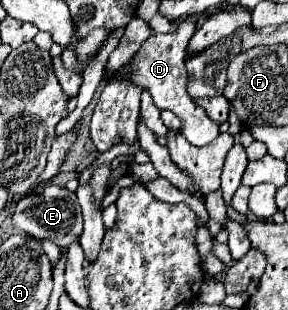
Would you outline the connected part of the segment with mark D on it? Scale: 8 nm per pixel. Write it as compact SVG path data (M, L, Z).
M184 21L172 33L166 33L166 35L154 33L154 35L150 35L140 45L140 49L134 53L134 57L120 71L104 71L104 79L110 81L114 77L124 77L124 79L130 79L140 89L146 89L152 95L158 109L168 109L168 111L172 111L174 115L178 115L182 119L182 123L184 123L182 135L190 143L200 147L200 145L206 145L212 139L216 139L220 135L220 131L218 131L218 123L214 123L206 115L206 111L200 105L196 105L192 101L192 97L186 93L188 75L186 75L186 65L184 65L184 49L186 49L190 37L194 35L194 31L196 31L196 23Z

